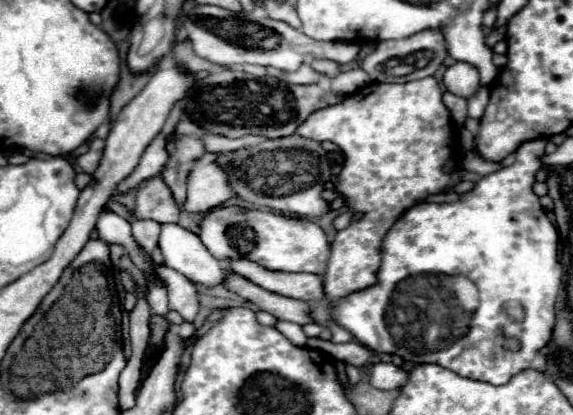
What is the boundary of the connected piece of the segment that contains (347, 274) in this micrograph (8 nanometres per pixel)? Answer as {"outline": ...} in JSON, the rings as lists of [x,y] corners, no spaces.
{"outline":[[[421,78],[409,84],[375,84],[371,94],[357,100],[357,94],[345,96],[339,104],[313,112],[301,128],[297,128],[297,136],[305,136],[317,142],[331,140],[339,144],[345,154],[345,166],[337,176],[335,188],[347,198],[347,206],[353,212],[361,212],[363,218],[351,222],[345,230],[337,232],[335,242],[331,246],[331,256],[325,272],[325,300],[337,300],[355,292],[357,288],[367,288],[377,280],[377,264],[381,264],[381,236],[399,220],[399,216],[413,206],[415,202],[427,198],[429,194],[437,194],[447,190],[457,182],[459,174],[445,174],[443,164],[451,156],[449,136],[451,136],[451,116],[441,100],[441,90],[435,78]]]}

